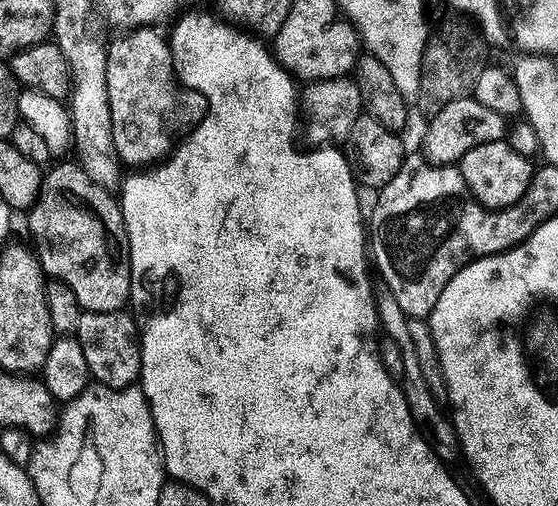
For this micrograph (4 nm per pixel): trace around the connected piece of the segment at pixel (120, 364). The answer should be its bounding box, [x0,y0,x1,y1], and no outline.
[75,311,141,389]

